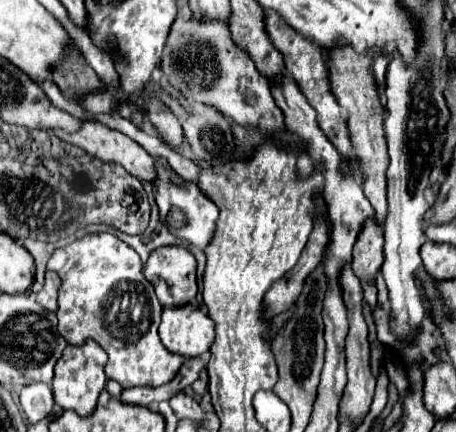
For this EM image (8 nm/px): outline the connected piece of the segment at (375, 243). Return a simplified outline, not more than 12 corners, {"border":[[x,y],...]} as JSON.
{"border":[[368,221],[354,245],[352,271],[376,283],[384,263],[382,225]]}

